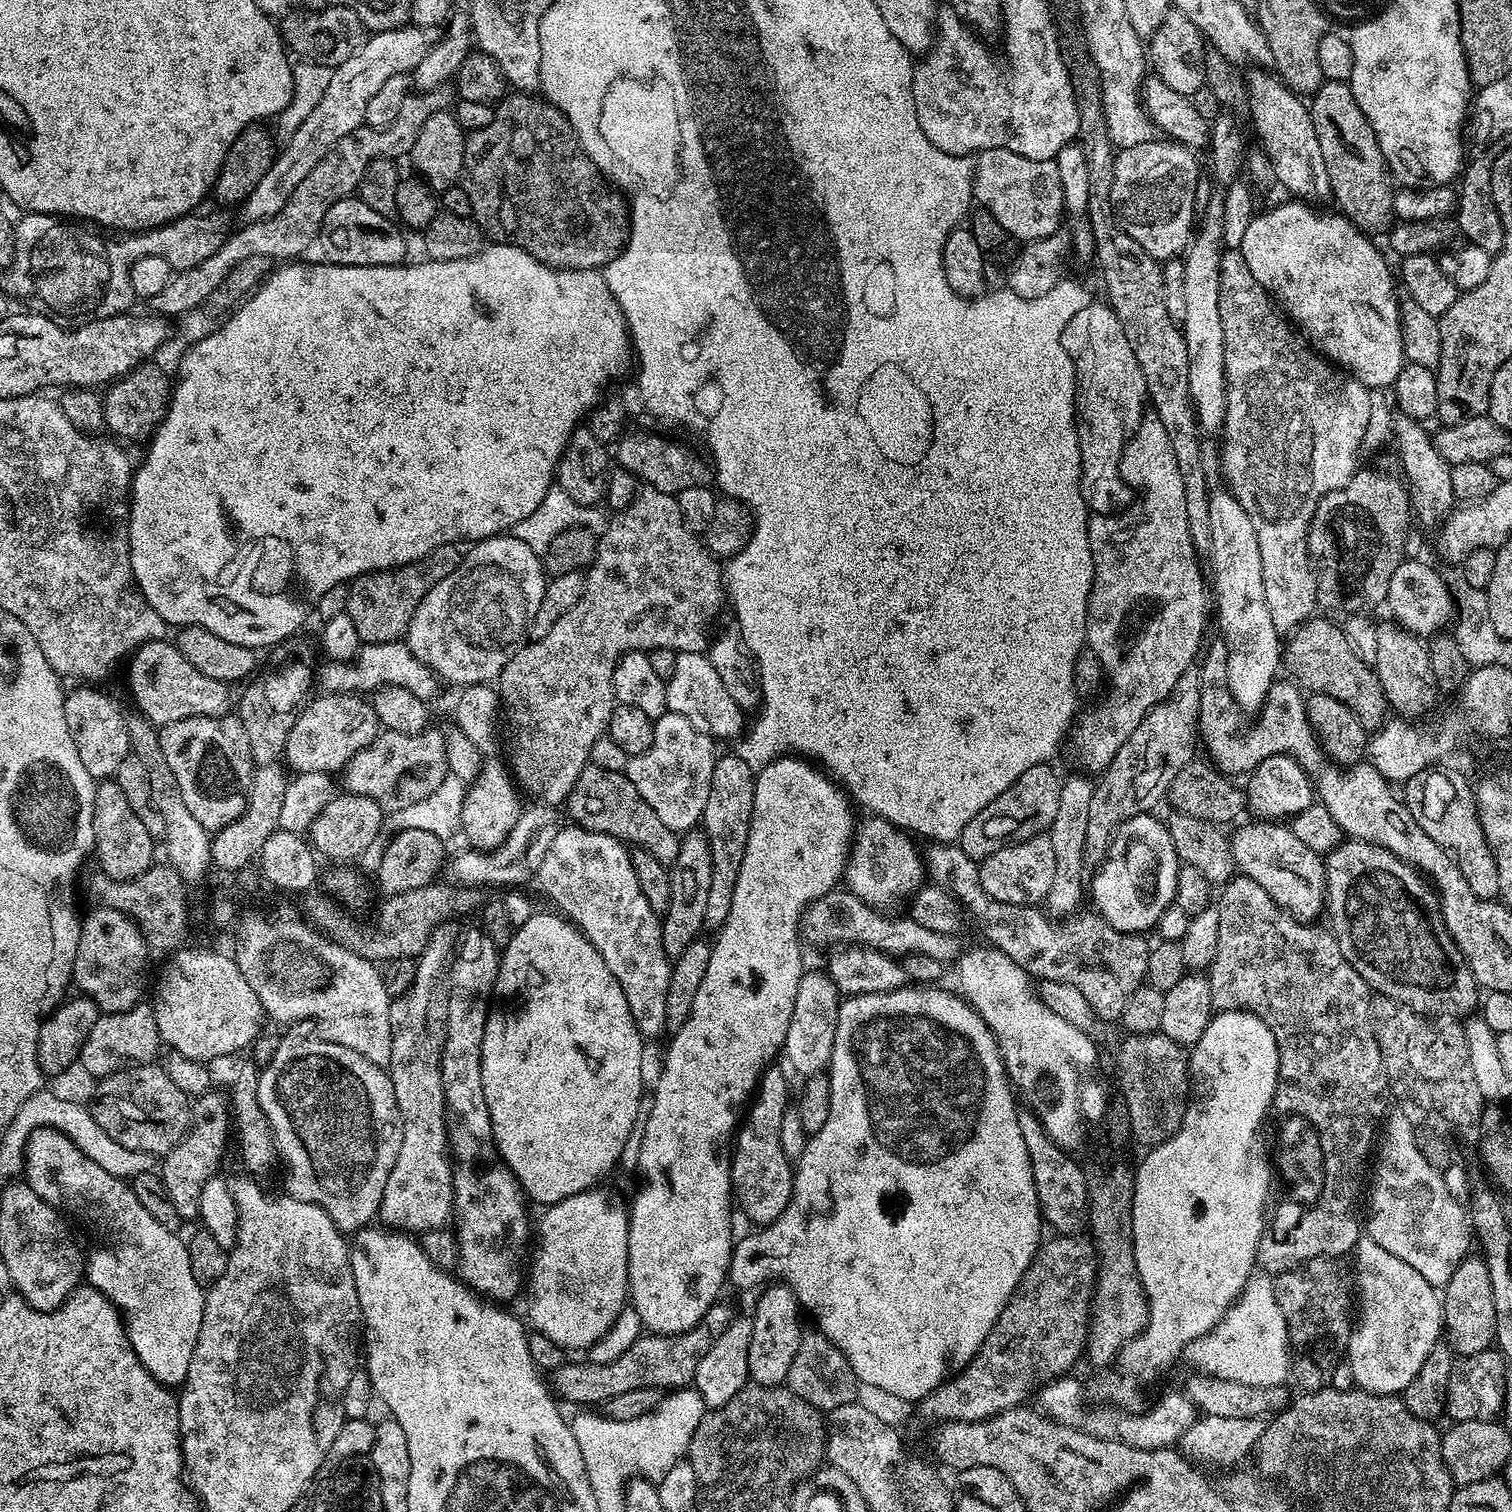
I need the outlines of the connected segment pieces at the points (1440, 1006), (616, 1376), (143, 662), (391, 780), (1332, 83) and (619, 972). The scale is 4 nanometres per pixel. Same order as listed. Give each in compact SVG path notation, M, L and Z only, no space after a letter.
M1341 842L1327 853L1326 871L1330 912L1331 908L1333 912L1332 924L1336 927L1334 935L1350 966L1358 970L1373 993L1396 1000L1415 1012L1437 1018L1464 1018L1475 1013L1481 1003L1482 992L1460 947L1454 943L1444 926L1440 902L1433 885L1413 865L1398 859L1385 848L1363 842L1348 843L1352 844Z
M724 1303L712 1304L695 1326L679 1332L676 1336L641 1335L640 1339L634 1342L634 1346L630 1346L626 1354L614 1358L614 1362L584 1362L582 1365L565 1362L561 1368L551 1369L551 1391L561 1401L569 1400L572 1404L582 1404L578 1406L602 1406L615 1395L629 1393L630 1390L643 1390L647 1387L659 1390L687 1389L696 1379L698 1362L706 1358L710 1346L714 1346L714 1342L718 1342L718 1338L722 1338L722 1334L726 1334L732 1324L734 1313L731 1306Z
M167 639L146 642L131 653L127 664L128 688L132 691L132 700L140 707L137 708L139 715L154 725L163 726L170 722L178 722L178 718L190 718L191 716L226 716L233 711L233 689L221 680L215 680L209 678L207 674L202 674L202 670L196 669L195 666L190 666L190 662L186 662L186 658L182 658L182 650L178 650L175 643L169 642Z
M425 730L417 736L381 731L375 742L354 754L342 769L343 791L353 796L369 796L385 806L403 806L425 795L428 786L446 772L445 733L432 731Z
M1325 80L1324 85L1311 97L1310 113L1314 134L1318 134L1318 146L1322 150L1322 162L1326 162L1326 178L1330 178L1331 199L1336 200L1337 206L1340 207L1337 209L1361 230L1372 233L1378 231L1379 228L1386 227L1385 229L1387 229L1394 220L1394 184L1390 179L1382 150L1378 146L1378 138L1366 118L1366 114L1362 114L1358 102L1354 98L1351 83L1343 80Z
M572 827L555 829L540 865L534 868L534 876L550 891L564 896L561 906L568 908L573 916L569 917L602 954L610 974L622 986L641 1035L651 1038L665 1031L667 1025L665 998L673 967L662 946L661 917L646 902L642 886L638 886L638 874L634 874L632 857L624 841L605 832Z

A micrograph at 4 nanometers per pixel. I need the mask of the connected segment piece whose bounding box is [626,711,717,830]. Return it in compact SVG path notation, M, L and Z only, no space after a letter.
M665 712L654 720L654 742L650 750L628 758L626 775L628 781L642 794L642 798L670 826L679 829L680 819L692 800L696 791L703 789L712 776L712 768L716 765L717 753L712 752L714 740L705 733L699 733L682 717L674 712Z

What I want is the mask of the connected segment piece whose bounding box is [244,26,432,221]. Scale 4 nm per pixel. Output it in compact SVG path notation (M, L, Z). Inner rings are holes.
M405 26L393 28L390 31L377 33L369 37L360 50L342 62L331 76L330 84L324 92L324 97L314 106L314 110L292 130L290 143L287 144L281 156L273 159L270 170L258 182L244 202L246 217L249 221L264 220L272 217L292 197L302 180L309 176L314 168L340 144L346 134L350 134L364 124L366 106L388 77L405 75L416 68L418 62L428 53L432 45L429 31Z

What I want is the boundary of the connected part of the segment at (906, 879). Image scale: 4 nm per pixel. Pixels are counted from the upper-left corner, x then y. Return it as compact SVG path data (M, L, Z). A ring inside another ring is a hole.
M868 818L856 832L856 853L851 853L842 877L847 890L859 893L861 897L870 897L876 906L885 906L891 900L904 896L907 892L915 893L924 880L924 864L916 853L916 848L895 828L897 825L888 818ZM860 864L872 864L860 872Z

